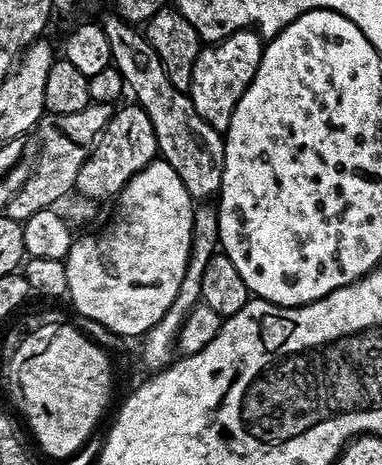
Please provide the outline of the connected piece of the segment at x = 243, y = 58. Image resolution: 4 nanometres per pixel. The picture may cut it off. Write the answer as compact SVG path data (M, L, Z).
M245 30L235 32L226 38L201 47L198 58L194 62L194 74L190 82L188 95L194 102L194 110L214 126L214 130L225 133L230 126L230 118L242 98L246 94L246 86L254 78L258 70L258 62L264 53L265 41L259 31Z

